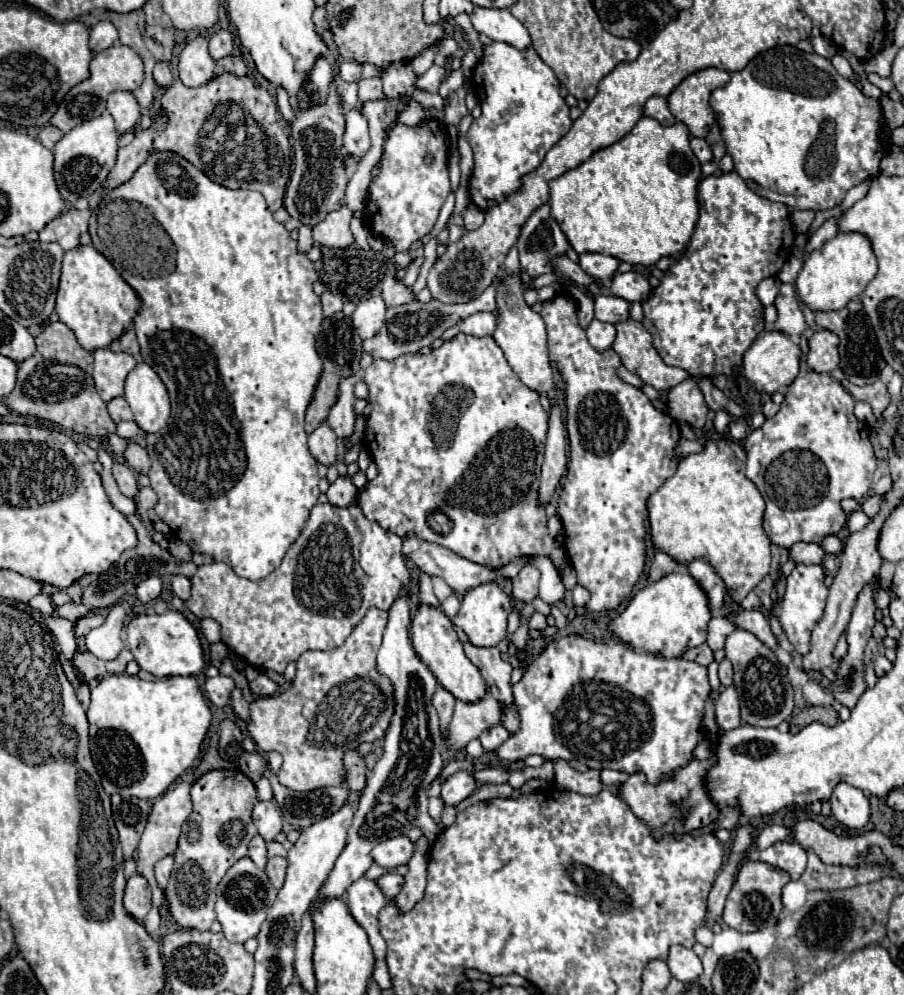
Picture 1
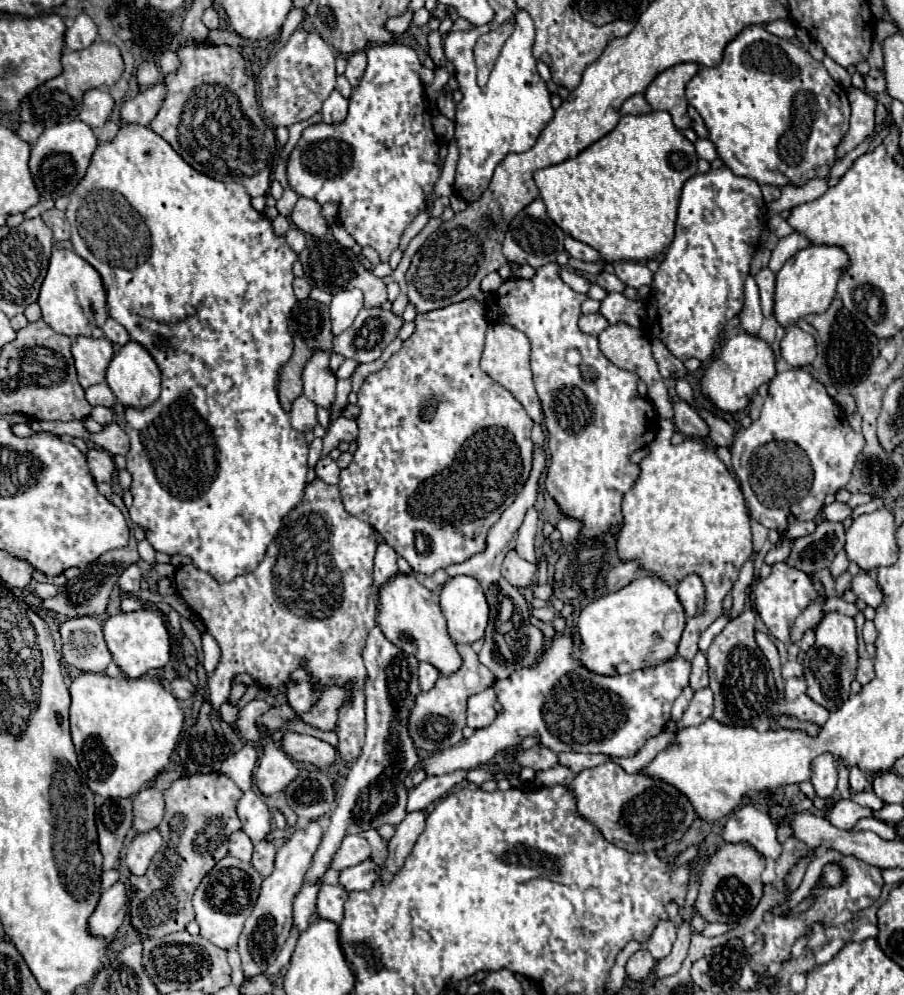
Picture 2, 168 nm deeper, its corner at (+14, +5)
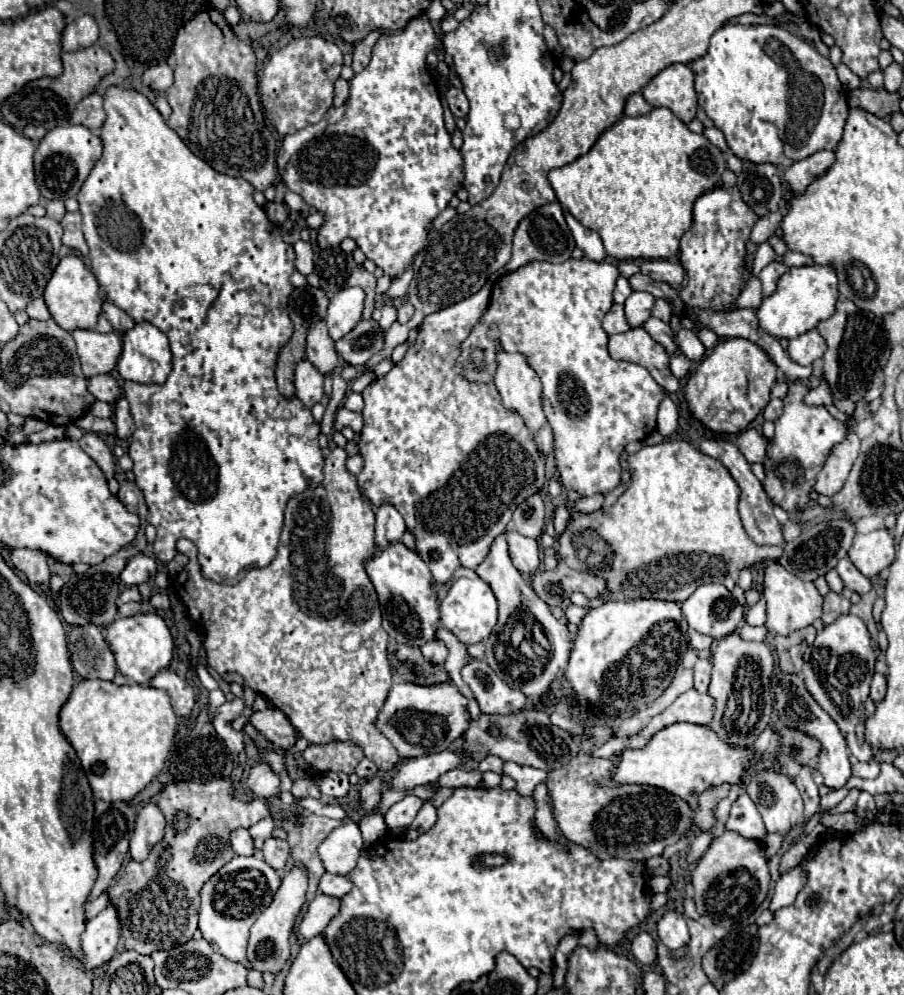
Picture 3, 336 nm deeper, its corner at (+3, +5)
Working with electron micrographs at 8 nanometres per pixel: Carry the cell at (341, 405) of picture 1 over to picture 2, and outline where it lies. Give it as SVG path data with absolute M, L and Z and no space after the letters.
M315 349L307 359L301 379L303 379L303 393L315 403L325 409L331 407L335 401L335 373L329 371L329 355L321 349Z

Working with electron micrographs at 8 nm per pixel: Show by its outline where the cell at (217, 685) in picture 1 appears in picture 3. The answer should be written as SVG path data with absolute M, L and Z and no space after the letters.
M160 671L150 681L150 685L170 693L172 707L174 707L174 713L178 717L188 717L192 713L192 709L194 709L194 689L190 687L190 683L186 679L178 677L172 671Z

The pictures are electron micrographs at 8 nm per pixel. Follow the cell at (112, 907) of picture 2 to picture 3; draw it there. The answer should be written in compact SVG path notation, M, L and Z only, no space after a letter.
M108 905L94 919L88 921L82 933L82 963L88 969L108 963L120 943L120 917L118 907Z

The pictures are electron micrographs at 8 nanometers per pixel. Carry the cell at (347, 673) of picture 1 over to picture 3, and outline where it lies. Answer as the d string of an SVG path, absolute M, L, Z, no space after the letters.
M258 763L250 769L248 787L258 797L276 797L280 793L280 775L266 763Z

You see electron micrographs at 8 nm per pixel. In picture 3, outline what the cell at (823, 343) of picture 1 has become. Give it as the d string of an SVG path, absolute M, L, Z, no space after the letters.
M816 329L806 331L804 335L796 337L788 345L788 355L798 365L812 365L818 361L826 351L826 341L820 337Z

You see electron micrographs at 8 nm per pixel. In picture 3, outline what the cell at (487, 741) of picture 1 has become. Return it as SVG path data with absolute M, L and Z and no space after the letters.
M472 657L462 669L462 679L468 683L480 711L486 715L510 715L524 709L528 703L522 691L506 685L486 663Z

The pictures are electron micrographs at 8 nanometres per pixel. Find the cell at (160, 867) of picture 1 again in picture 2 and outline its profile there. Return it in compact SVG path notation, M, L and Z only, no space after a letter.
M151 829L147 833L137 833L127 845L127 853L125 853L125 863L129 871L133 875L145 875L159 847L161 847L161 835L157 829Z

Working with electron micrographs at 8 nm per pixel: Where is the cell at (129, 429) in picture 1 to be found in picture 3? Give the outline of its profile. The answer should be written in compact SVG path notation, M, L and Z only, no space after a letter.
M94 401L94 405L92 405L90 413L92 413L94 417L112 417L112 413L114 413L114 407L112 407L110 403L102 403L102 401Z

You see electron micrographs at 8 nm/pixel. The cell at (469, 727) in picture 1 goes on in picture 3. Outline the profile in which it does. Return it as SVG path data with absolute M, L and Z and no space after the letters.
M394 681L388 691L388 701L380 711L376 727L392 741L400 757L414 759L428 753L440 753L460 739L470 727L468 697L452 683L440 681L434 685L416 685L408 681Z

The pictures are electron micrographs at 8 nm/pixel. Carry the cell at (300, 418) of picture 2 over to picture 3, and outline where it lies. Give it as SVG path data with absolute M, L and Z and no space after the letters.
M306 359L296 365L296 375L294 375L296 397L302 401L302 405L306 409L312 409L316 403L322 401L322 397L324 397L322 381L324 381L324 377Z

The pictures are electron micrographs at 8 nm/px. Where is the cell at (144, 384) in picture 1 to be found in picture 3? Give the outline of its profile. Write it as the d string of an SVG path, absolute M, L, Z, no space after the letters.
M136 323L124 335L124 351L118 359L118 373L124 381L134 381L142 385L164 383L172 371L172 351L168 345L168 337L150 323Z

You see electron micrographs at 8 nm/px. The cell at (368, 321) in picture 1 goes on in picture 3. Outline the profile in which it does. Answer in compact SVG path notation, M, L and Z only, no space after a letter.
M360 287L342 289L330 299L326 325L334 341L348 335L356 327L356 323L362 319L364 299L366 299L366 293Z

